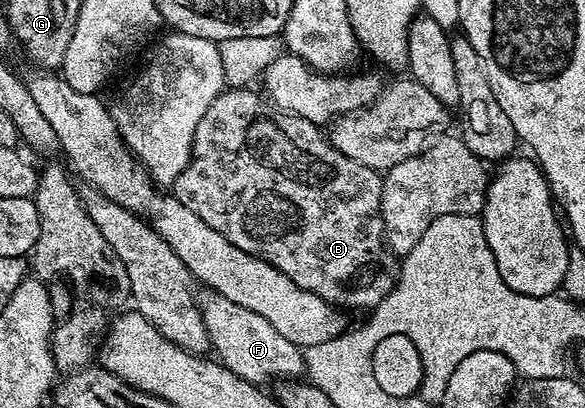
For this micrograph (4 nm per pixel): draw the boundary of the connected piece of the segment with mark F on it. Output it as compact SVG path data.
M210 290L200 291L197 299L210 351L233 374L260 386L266 385L266 380L279 382L304 375L301 349L289 342L289 338L281 338L261 314L253 314L253 310L245 310L245 306L237 306L237 302L229 302L229 298Z

